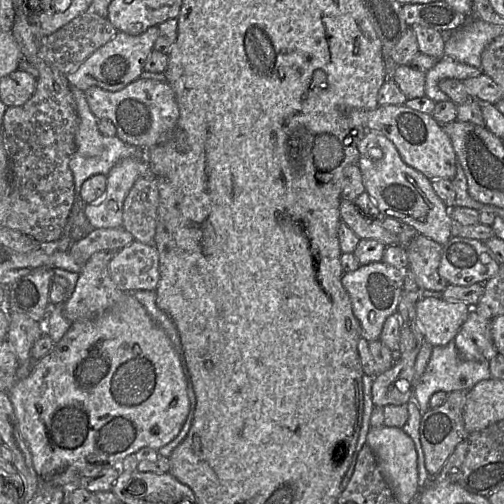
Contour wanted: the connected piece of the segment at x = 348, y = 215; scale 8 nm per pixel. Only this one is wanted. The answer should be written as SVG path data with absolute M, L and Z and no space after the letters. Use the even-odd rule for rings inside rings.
M341 200L339 212L341 222L345 223L358 238L376 240L386 247L399 245L397 236L382 226L380 217L364 215L355 203Z

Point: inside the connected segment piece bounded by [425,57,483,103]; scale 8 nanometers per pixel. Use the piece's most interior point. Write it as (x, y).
(446, 68)

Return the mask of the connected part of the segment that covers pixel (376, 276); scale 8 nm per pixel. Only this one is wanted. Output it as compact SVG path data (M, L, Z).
M380 261L361 265L357 270L343 274L342 285L351 299L353 314L360 322L362 337L368 341L379 340L386 319L397 312L405 271Z

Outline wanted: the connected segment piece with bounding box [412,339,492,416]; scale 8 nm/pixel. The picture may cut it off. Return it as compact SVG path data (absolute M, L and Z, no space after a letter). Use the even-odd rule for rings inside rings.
M454 339L445 346L434 346L425 372L419 378L412 400L418 405L421 416L430 409L429 401L438 391L450 393L457 390L468 391L482 380L490 379L489 361L468 361L460 357Z

